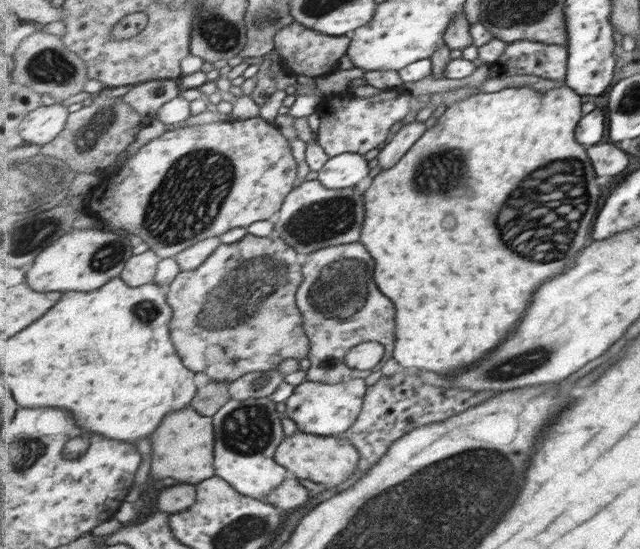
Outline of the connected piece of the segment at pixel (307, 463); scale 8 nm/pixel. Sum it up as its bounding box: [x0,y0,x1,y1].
[276,430,360,486]

